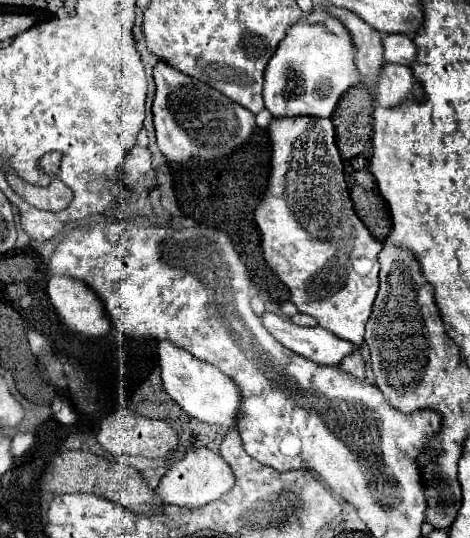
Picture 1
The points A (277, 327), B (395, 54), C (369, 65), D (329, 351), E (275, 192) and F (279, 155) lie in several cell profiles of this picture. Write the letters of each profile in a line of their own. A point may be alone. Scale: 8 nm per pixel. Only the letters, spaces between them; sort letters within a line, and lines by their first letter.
A D
B
C
E F

